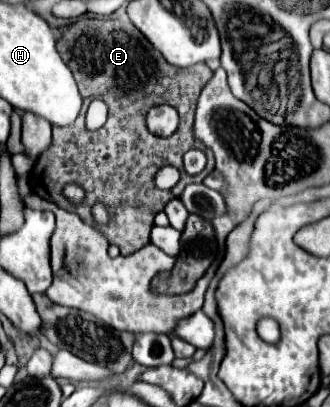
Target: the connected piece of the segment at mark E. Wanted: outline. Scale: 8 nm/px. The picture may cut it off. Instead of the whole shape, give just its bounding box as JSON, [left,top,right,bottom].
[38,17,214,255]

